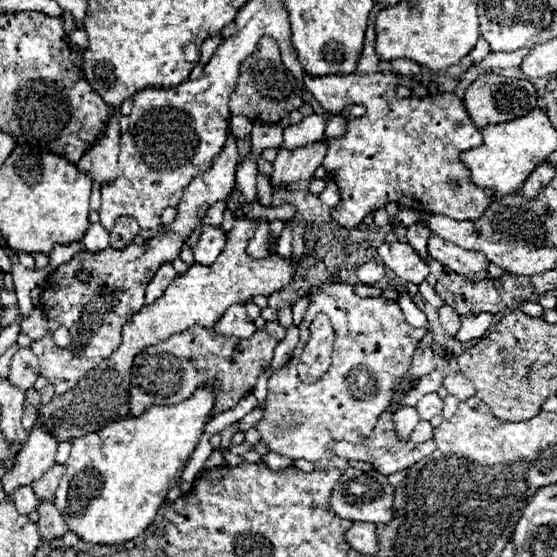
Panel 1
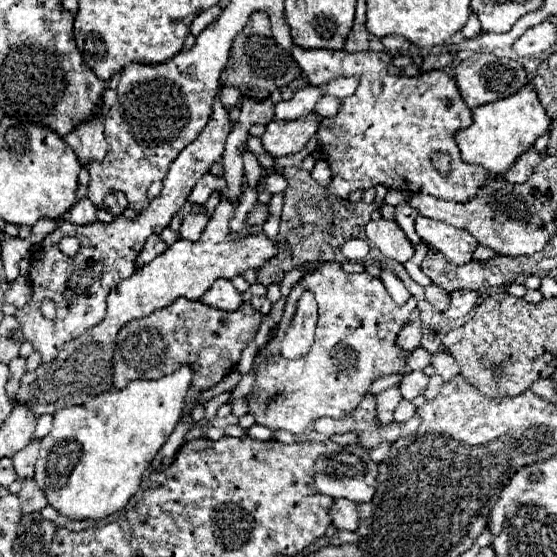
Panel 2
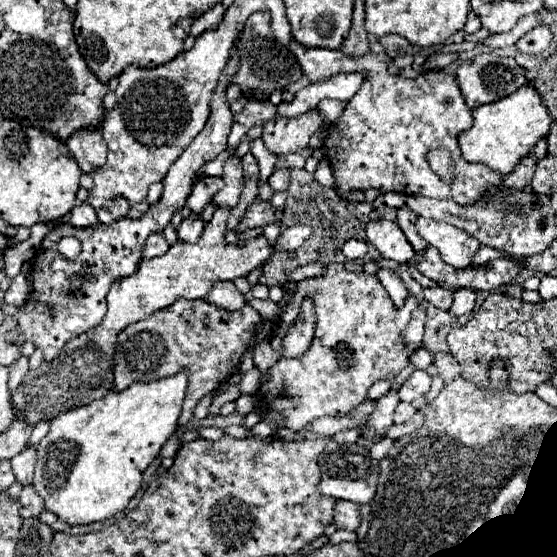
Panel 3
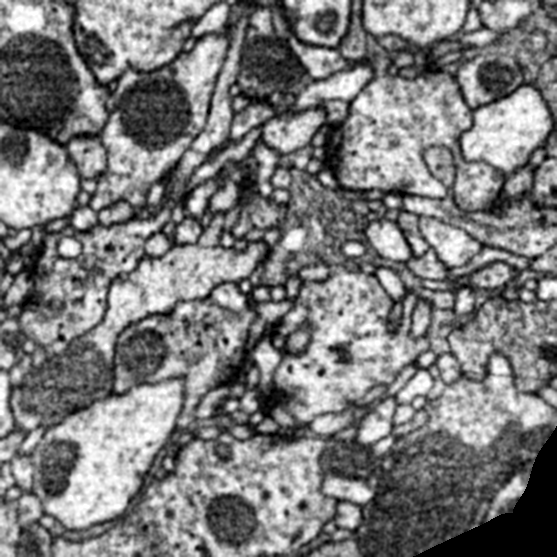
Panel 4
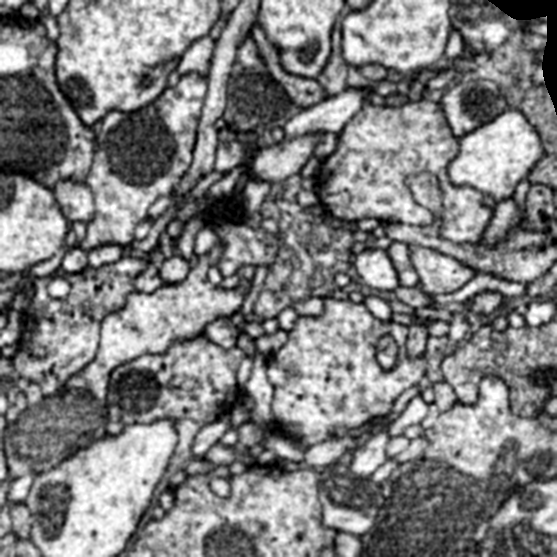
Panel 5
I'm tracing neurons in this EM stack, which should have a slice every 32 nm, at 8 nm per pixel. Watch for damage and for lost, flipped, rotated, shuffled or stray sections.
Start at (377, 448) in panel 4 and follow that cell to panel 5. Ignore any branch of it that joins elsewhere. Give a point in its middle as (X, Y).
(378, 478)

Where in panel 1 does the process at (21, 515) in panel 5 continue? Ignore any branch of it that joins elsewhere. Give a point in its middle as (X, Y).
(45, 488)

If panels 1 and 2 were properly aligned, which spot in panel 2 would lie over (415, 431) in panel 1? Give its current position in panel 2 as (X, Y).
(397, 408)

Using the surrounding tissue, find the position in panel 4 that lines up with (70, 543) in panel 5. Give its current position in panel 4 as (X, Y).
(72, 504)

